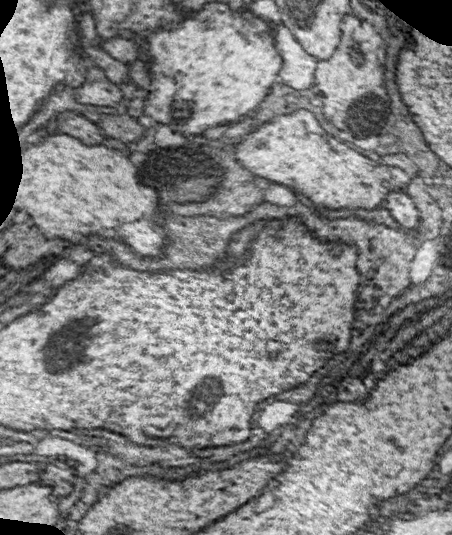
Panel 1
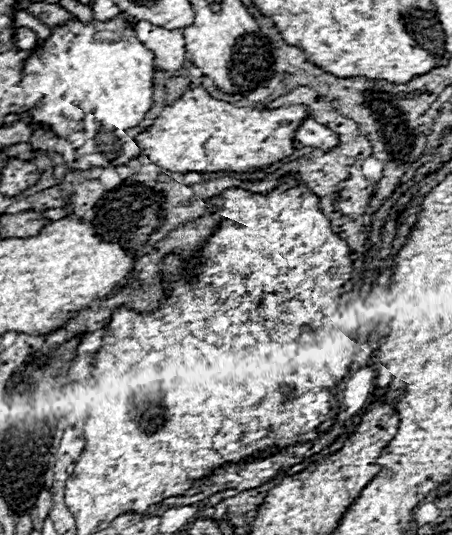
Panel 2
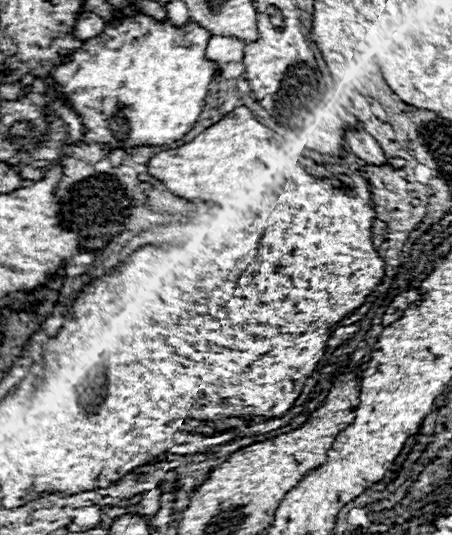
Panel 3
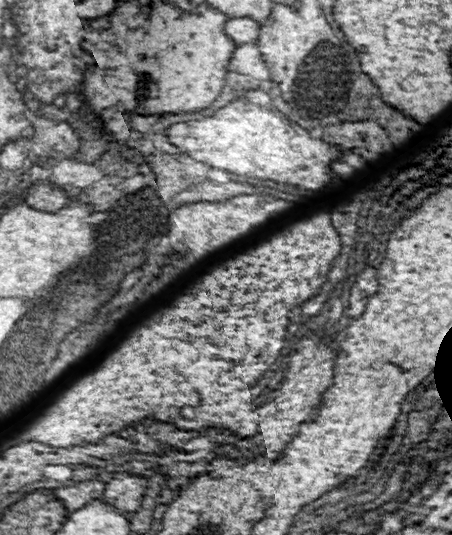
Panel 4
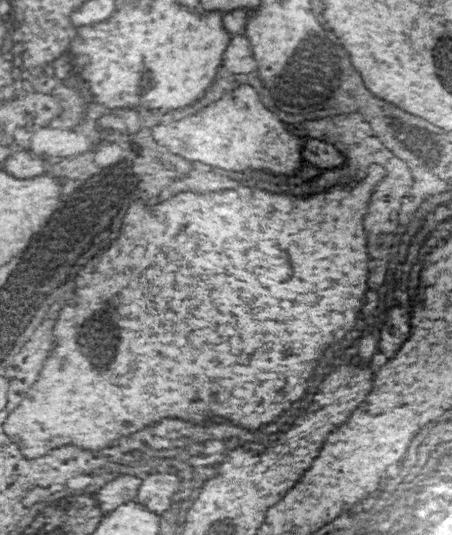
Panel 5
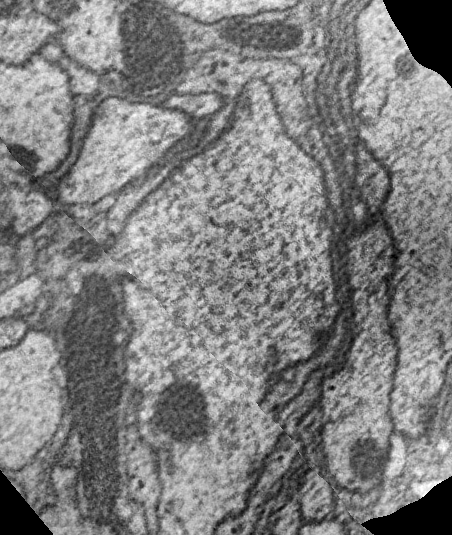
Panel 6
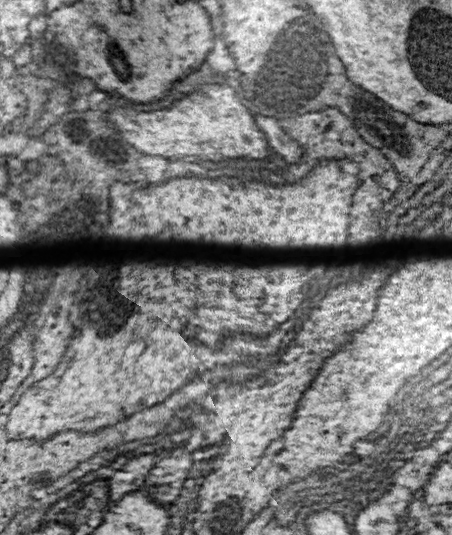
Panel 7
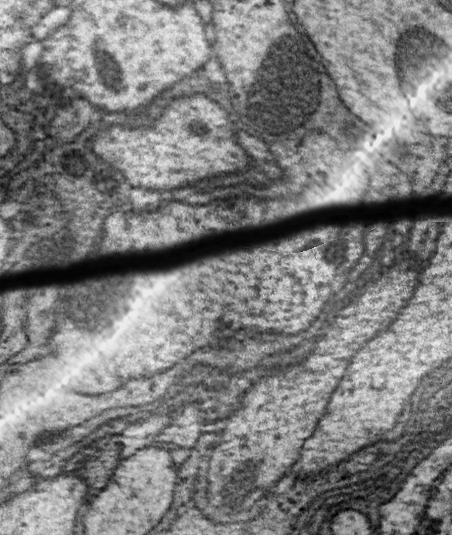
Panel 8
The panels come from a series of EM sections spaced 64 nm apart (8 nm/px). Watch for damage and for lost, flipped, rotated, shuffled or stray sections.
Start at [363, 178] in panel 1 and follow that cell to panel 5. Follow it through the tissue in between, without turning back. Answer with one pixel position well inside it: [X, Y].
[236, 132]

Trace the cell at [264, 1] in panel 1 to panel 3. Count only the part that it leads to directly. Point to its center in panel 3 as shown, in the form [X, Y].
[179, 13]

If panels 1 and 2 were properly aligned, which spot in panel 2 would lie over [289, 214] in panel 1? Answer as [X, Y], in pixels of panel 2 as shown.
[225, 197]

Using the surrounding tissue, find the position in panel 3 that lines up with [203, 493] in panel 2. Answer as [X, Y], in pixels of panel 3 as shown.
[127, 497]

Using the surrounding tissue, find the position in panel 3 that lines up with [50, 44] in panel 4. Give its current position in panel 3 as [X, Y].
[19, 27]

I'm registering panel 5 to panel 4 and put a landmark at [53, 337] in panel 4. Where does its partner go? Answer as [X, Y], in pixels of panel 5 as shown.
[33, 306]

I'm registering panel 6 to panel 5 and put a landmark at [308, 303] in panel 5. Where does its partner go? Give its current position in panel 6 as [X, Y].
[289, 230]

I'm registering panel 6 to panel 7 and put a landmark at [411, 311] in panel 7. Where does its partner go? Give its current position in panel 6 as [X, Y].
[418, 199]

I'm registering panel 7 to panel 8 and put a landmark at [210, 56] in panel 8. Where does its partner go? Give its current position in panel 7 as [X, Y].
[213, 39]

